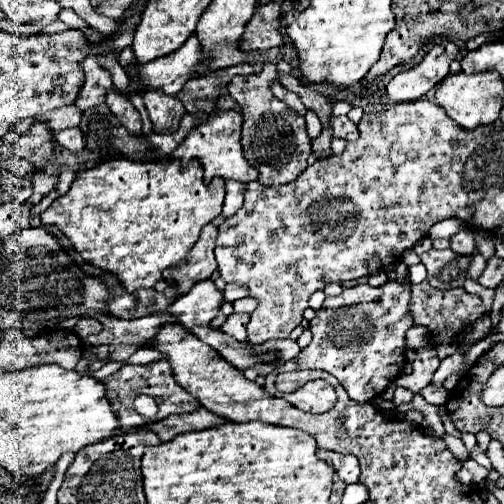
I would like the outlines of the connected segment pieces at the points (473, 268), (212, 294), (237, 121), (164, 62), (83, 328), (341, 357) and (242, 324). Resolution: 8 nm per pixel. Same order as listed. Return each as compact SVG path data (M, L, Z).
M477 252L477 256L473 258L473 264L469 266L469 278L471 278L471 280L477 280L483 270L485 270L485 258Z
M211 280L197 282L191 292L177 298L167 312L177 318L177 322L185 328L207 326L217 314L223 302L223 294L215 288Z
M221 110L205 128L197 128L197 132L189 132L185 140L177 146L177 152L173 152L169 158L179 158L181 162L187 162L191 158L197 158L203 164L205 178L211 180L215 176L221 176L223 180L239 180L239 182L251 182L257 180L259 172L251 164L247 164L241 148L241 124L243 118L235 110Z
M191 34L179 50L139 66L139 86L161 88L165 94L177 96L189 78L199 76L197 70L203 64L203 56L199 38Z
M79 318L79 322L75 324L73 332L75 332L79 338L87 338L87 336L91 336L91 334L101 332L101 322L95 320L95 318Z
M387 280L377 288L359 284L343 290L339 296L327 296L315 318L309 322L313 332L311 344L289 360L285 368L277 368L277 372L319 368L331 372L351 400L371 402L379 398L405 366L405 332L413 326L409 300L411 282L399 280Z
M231 314L219 328L219 332L227 336L241 336L241 340L247 340L247 324L249 324L249 314Z

